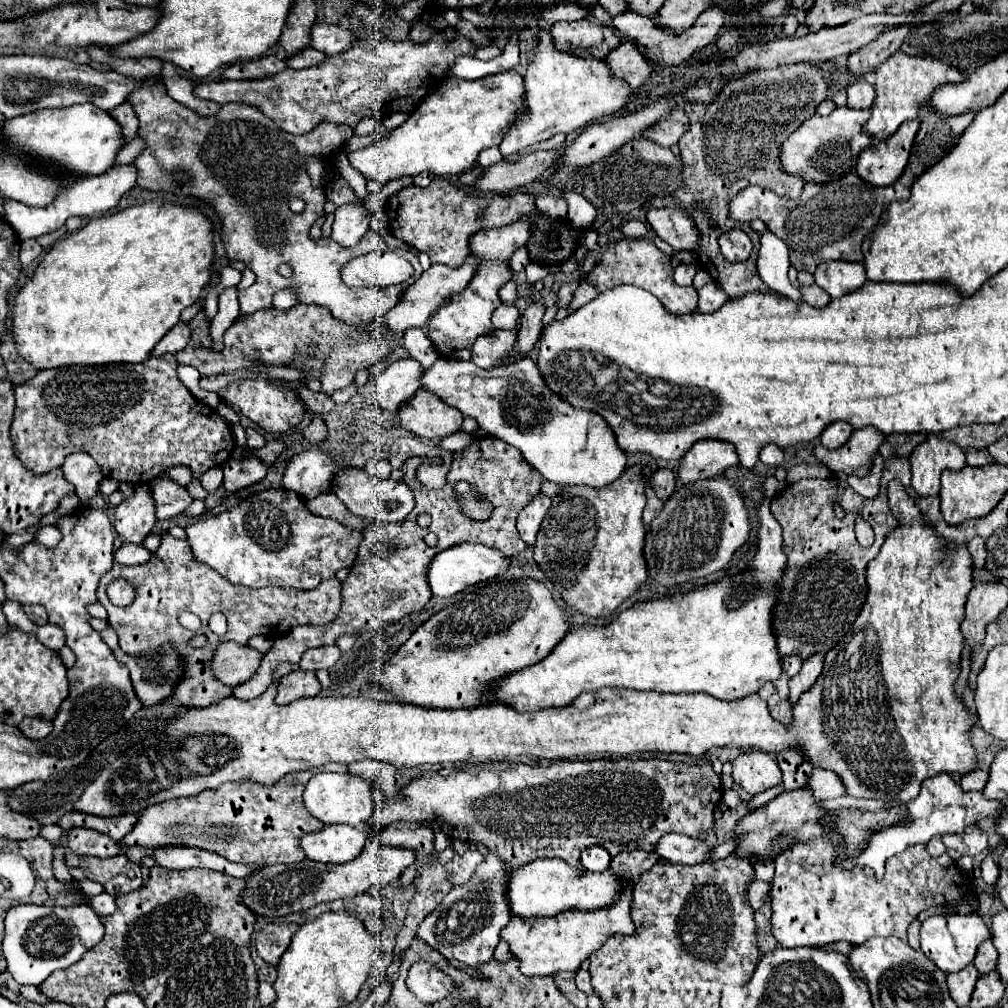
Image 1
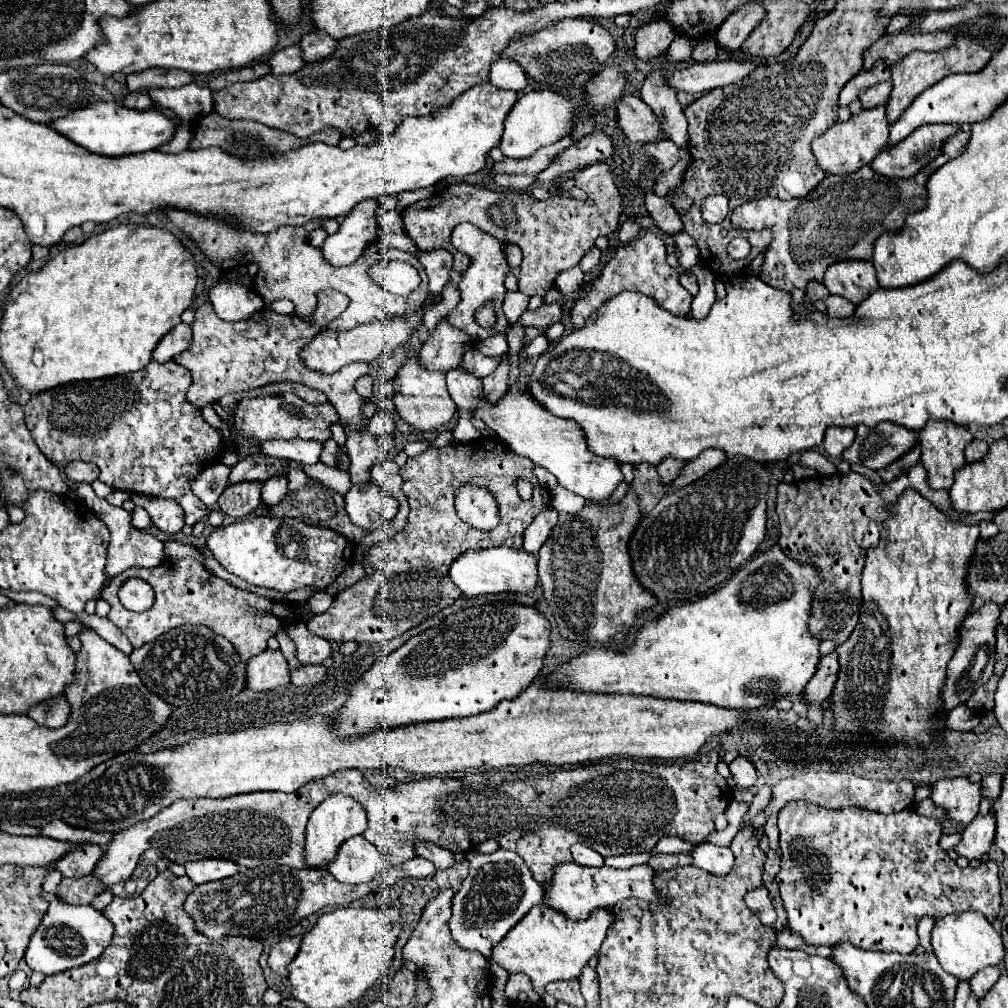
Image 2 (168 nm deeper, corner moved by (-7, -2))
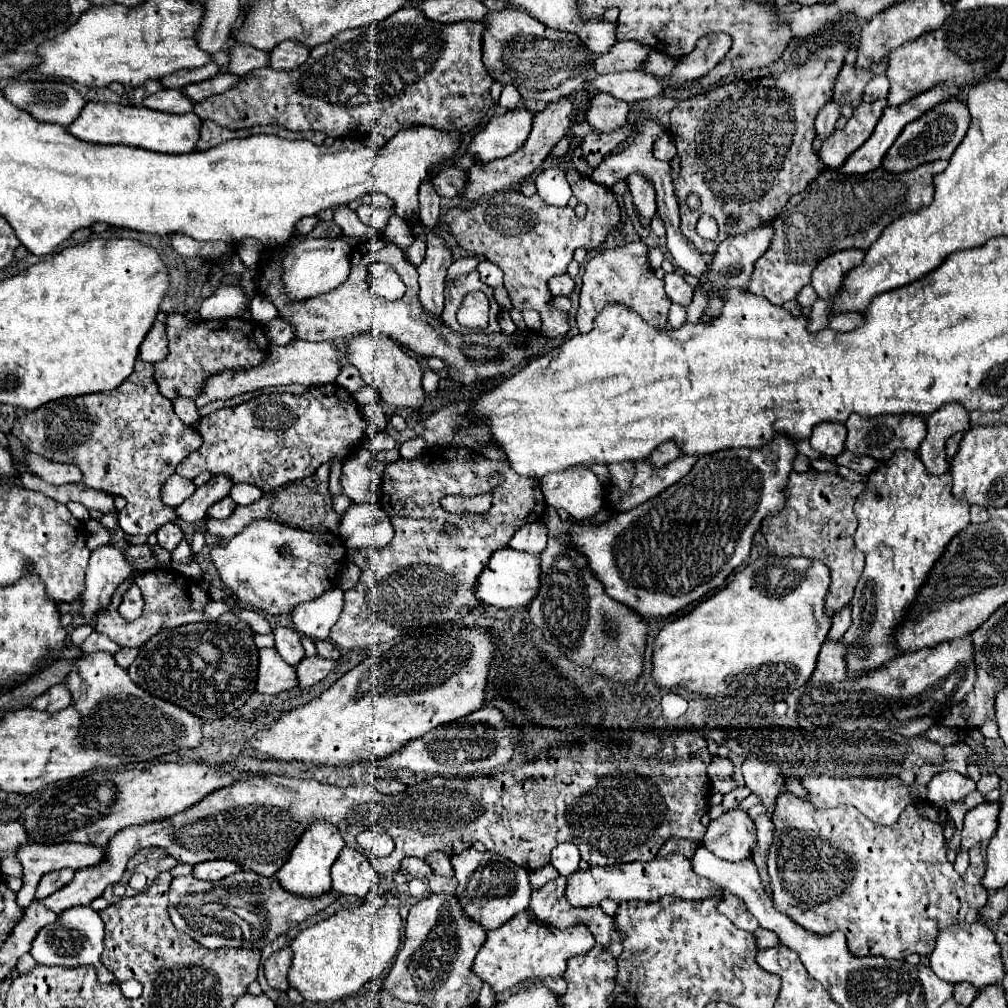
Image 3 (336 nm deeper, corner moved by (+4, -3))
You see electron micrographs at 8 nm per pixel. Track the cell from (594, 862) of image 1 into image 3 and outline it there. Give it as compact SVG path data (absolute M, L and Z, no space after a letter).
M561 843L551 853L551 865L559 871L559 875L567 877L579 869L579 849L573 843Z

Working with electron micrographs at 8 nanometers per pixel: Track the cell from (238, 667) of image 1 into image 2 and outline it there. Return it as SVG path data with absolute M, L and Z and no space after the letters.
M264 650L254 656L246 668L246 688L254 692L274 690L278 686L286 686L290 682L290 670L286 658L280 650Z

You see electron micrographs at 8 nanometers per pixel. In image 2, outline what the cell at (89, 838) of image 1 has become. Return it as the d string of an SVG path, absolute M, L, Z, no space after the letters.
M84 842L82 850L74 850L74 854L66 854L66 858L62 858L62 862L58 862L56 868L62 872L64 878L80 878L94 870L102 854L104 854L104 846Z

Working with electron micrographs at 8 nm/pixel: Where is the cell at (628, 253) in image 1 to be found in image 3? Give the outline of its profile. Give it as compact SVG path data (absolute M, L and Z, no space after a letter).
M643 241L625 243L615 249L607 249L603 253L597 253L587 265L583 273L583 285L579 293L579 311L577 311L577 327L581 333L587 333L593 329L593 321L599 315L599 311L607 305L625 305L633 311L637 311L647 323L651 323L655 329L667 329L667 311L671 307L671 301L665 295L663 281L655 277L655 271L651 269L647 261L647 245Z

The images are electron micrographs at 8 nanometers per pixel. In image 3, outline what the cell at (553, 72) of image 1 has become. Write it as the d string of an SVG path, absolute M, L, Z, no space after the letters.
M513 109L499 117L491 117L489 123L471 139L467 155L475 157L475 161L487 163L515 153L527 141L531 121L533 113L525 109Z

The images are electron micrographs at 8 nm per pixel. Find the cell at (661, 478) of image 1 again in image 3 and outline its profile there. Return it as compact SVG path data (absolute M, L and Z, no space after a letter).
M675 441L663 443L663 445L659 445L659 447L651 453L651 463L653 463L653 467L663 467L663 465L671 463L673 459L677 459L679 455L681 455L681 451L679 451L679 447L675 445Z

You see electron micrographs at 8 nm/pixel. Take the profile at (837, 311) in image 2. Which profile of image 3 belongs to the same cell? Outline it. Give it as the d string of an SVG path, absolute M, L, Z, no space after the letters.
M837 313L829 319L829 327L837 333L847 333L863 325L863 315L861 313Z

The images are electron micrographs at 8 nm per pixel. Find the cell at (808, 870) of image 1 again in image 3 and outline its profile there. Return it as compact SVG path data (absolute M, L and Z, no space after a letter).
M781 793L775 803L773 823L775 837L769 849L767 869L775 909L819 935L843 931L849 951L857 957L881 955L885 959L905 959L911 953L931 955L943 927L951 923L975 923L979 909L987 903L988 891L981 887L985 863L979 855L979 845L969 849L967 873L959 877L947 859L943 825L917 813L915 805L909 805L895 825L881 827L865 819L855 807L815 809L791 793Z

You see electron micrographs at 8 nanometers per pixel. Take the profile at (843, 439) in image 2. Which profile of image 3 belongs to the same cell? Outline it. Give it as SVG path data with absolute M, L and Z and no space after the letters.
M819 423L811 433L811 447L817 449L823 457L833 459L845 449L847 429L843 423Z

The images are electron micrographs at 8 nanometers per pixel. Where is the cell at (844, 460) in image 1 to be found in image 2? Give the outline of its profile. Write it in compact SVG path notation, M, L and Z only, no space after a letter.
M880 422L876 428L858 426L854 444L842 454L842 460L848 460L850 464L864 464L872 470L882 470L894 460L898 460L904 452L908 452L916 444L916 432L906 430L904 426L894 426L894 422Z

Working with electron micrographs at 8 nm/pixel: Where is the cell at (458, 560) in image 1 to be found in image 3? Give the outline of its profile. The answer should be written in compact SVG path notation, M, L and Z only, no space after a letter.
M505 547L505 549L499 549L491 555L491 561L483 569L483 573L479 575L475 595L483 603L499 607L499 609L527 607L539 591L539 575L541 575L541 567L539 567L539 557L537 555Z

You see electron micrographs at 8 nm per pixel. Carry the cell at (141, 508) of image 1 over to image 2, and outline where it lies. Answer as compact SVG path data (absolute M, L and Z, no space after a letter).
M76 484L74 488L76 488L74 492L80 498L84 498L86 506L90 506L98 514L98 518L102 518L106 522L106 526L110 528L110 546L108 546L108 564L106 564L108 576L116 576L116 574L120 574L120 572L124 572L126 568L132 568L132 566L152 568L152 566L158 566L164 560L164 544L156 536L152 536L150 532L134 528L132 526L132 512L118 508L118 506L112 506L106 500L98 498L94 494L94 490L90 488L90 484Z

